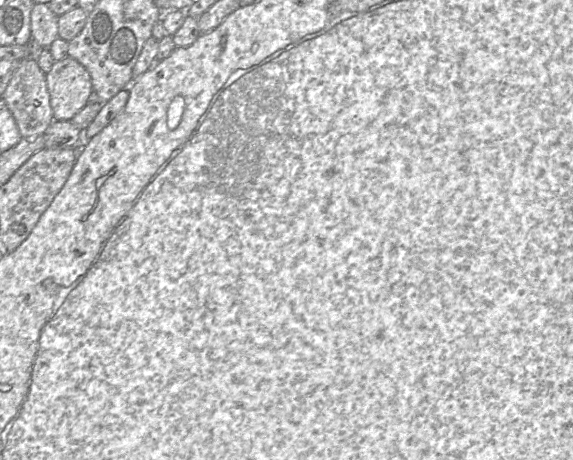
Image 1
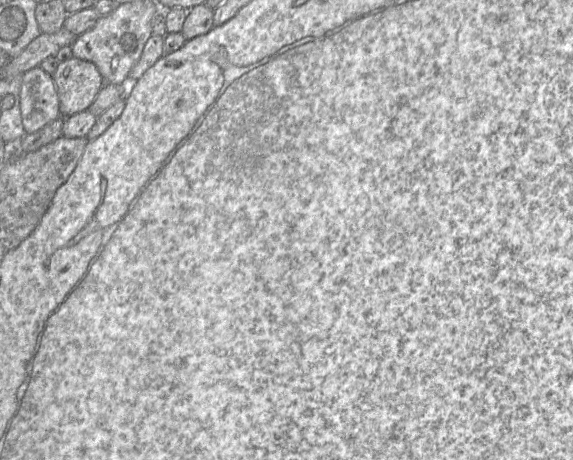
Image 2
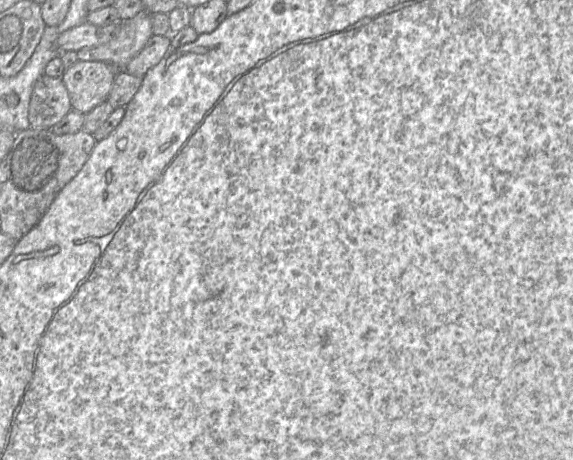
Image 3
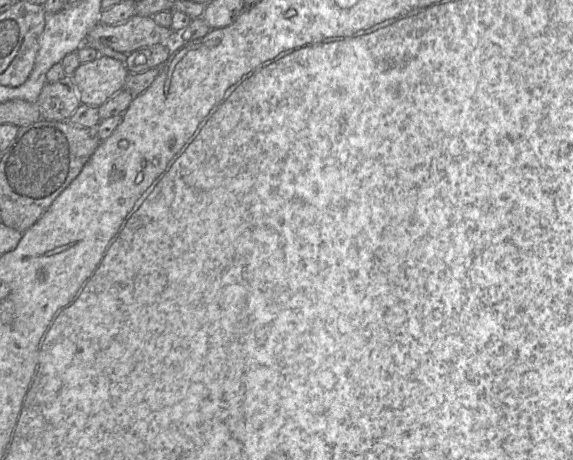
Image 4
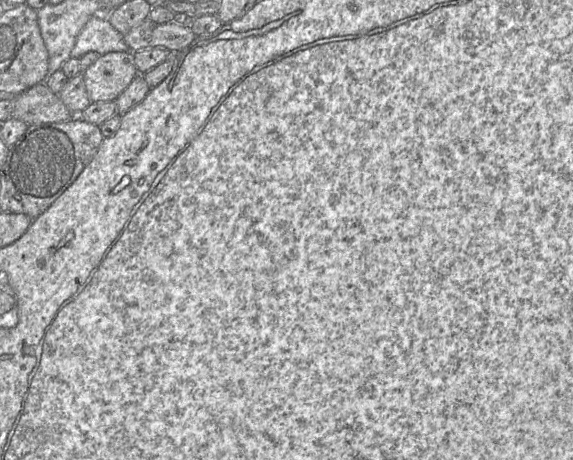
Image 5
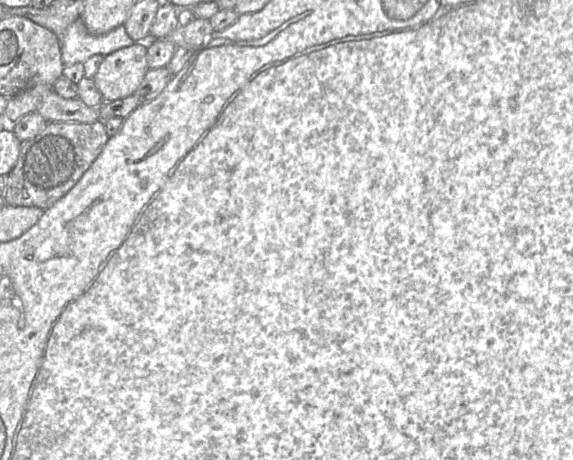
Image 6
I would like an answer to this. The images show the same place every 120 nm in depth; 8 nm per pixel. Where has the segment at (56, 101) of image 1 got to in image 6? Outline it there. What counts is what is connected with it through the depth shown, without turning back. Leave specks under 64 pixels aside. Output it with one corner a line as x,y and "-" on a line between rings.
135,42
104,57
93,80
103,101
112,102
135,93
147,71
146,42

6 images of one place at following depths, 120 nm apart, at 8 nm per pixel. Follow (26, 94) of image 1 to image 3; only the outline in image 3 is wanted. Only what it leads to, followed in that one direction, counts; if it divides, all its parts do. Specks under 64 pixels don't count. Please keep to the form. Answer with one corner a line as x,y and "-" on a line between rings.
41,75
34,84
29,104
33,129
50,129
72,109
68,91
59,77

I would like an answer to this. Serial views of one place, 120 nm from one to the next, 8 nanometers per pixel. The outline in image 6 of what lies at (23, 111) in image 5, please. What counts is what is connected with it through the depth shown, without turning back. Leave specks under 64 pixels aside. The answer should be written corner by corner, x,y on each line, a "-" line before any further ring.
54,90
44,98
37,112
48,122
93,123
100,120
97,107
89,107
77,97
63,98

